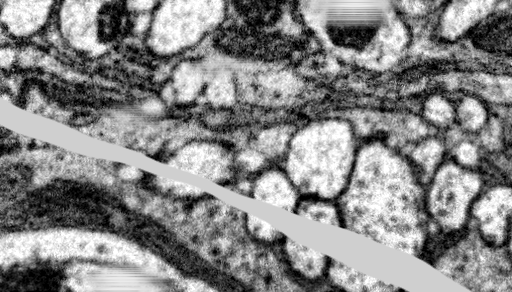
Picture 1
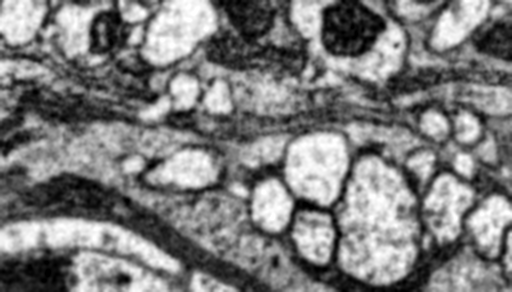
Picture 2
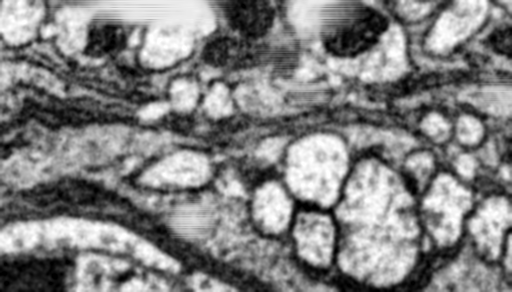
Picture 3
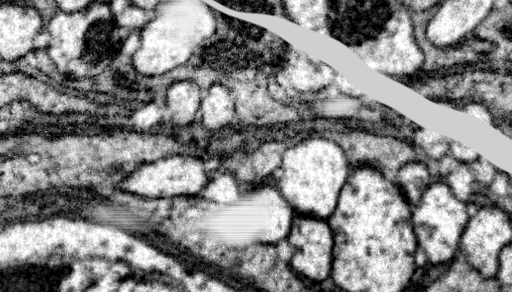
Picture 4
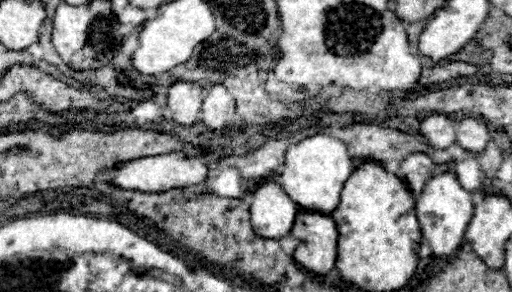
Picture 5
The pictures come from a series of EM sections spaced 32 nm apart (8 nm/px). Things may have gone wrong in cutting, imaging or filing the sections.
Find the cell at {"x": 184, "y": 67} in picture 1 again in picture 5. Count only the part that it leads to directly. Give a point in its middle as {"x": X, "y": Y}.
{"x": 185, "y": 100}

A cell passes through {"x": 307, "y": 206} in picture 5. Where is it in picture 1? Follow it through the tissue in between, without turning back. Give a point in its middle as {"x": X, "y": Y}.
{"x": 320, "y": 159}

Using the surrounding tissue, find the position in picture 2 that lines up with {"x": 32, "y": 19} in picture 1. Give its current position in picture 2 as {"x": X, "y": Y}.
{"x": 28, "y": 27}

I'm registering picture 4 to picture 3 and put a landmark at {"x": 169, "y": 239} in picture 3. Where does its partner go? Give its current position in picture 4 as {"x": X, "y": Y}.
{"x": 168, "y": 242}

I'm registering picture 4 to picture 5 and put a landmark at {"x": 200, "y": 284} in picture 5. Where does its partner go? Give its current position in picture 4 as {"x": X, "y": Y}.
{"x": 199, "y": 286}

